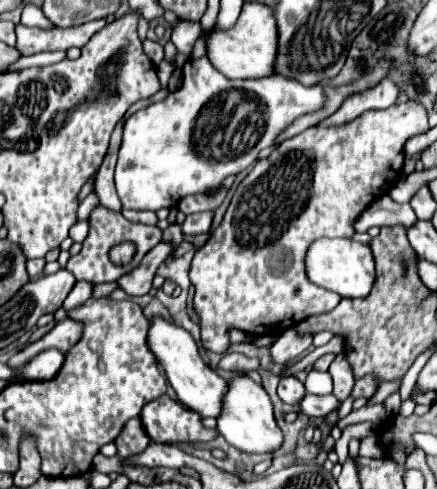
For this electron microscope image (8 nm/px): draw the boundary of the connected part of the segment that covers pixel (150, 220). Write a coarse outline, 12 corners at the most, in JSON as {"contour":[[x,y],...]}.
{"contour":[[122,211],[132,223],[156,225],[154,211]]}

